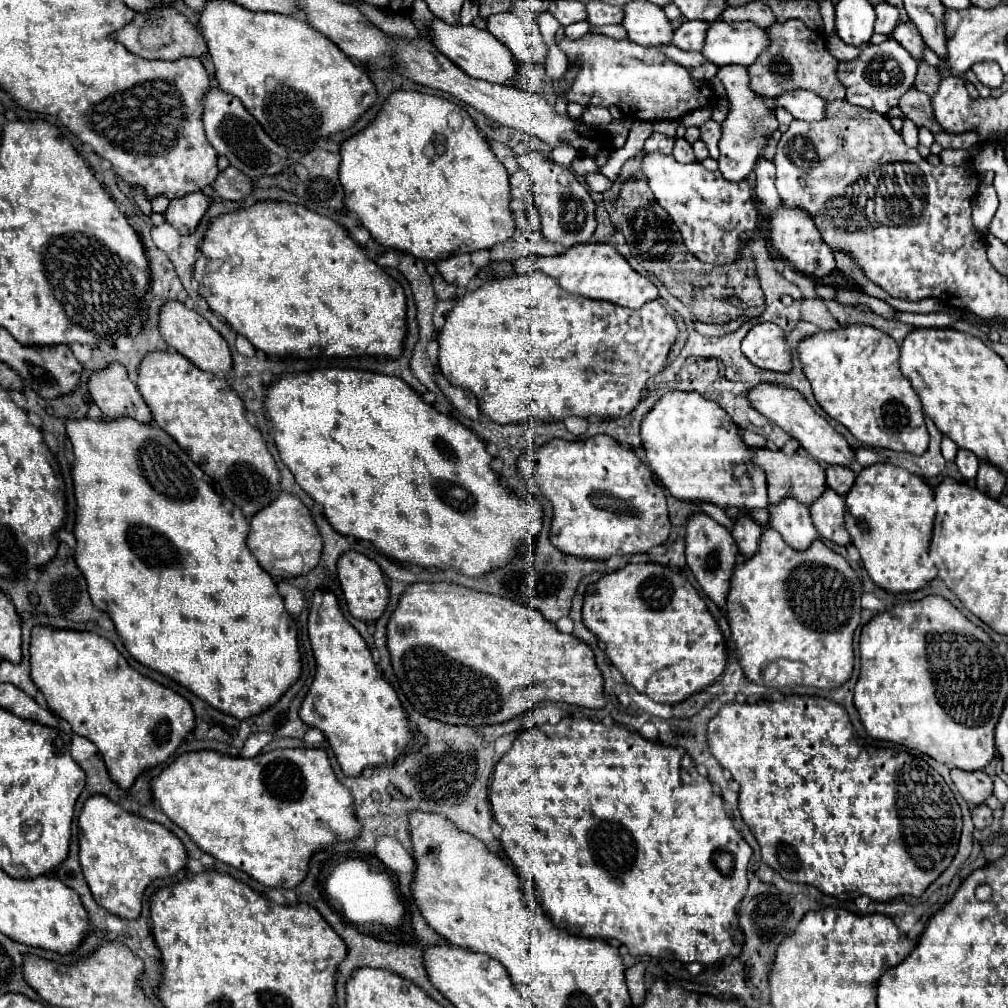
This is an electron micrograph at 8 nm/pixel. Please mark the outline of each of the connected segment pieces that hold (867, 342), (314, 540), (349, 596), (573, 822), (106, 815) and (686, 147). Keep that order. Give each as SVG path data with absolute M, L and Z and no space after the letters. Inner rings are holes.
M850 324L850 326L840 326L838 330L818 332L802 340L798 344L798 354L802 370L812 384L820 408L832 420L846 426L852 432L852 436L856 436L860 442L868 446L890 448L896 452L912 452L912 454L924 454L928 450L928 430L924 424L922 402L916 390L912 390L910 380L900 372L900 362L898 362L900 346L894 342L894 338L872 326Z
M282 492L278 500L250 518L248 548L258 558L258 564L274 579L296 577L310 572L318 564L322 554L322 536L318 534L310 510L302 504L302 500Z
M346 552L338 560L338 578L340 578L342 590L344 590L346 602L348 602L348 610L354 618L364 620L364 622L376 622L384 614L390 592L384 582L384 574L374 560L366 558L364 554L358 554L358 552Z
M564 718L556 726L538 726L538 730L532 730L528 734L528 738L526 732L522 732L514 740L512 748L496 762L490 804L494 820L502 828L500 842L506 850L506 856L518 868L518 876L522 878L524 886L532 884L536 888L542 908L546 910L546 914L550 914L552 922L558 928L578 936L618 940L634 958L652 956L714 966L716 962L722 962L724 958L736 958L742 952L744 934L738 926L738 904L748 890L746 872L752 848L746 844L740 832L734 830L732 820L722 808L722 796L712 792L710 780L698 774L692 758L686 754L684 748L646 740L638 732L630 732L626 726L620 724L604 726L602 722L592 722L588 718Z
M90 798L78 818L80 864L94 900L108 912L134 920L142 912L142 898L152 880L186 870L186 848L166 826L140 818L108 798Z
M678 138L678 140L674 142L674 152L672 152L672 156L674 156L678 162L682 162L682 164L696 162L694 152L692 152L692 146L690 146L684 138Z

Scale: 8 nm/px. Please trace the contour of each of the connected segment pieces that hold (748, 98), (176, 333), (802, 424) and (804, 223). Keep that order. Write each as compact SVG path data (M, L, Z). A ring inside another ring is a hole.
M738 64L722 66L718 70L718 78L722 80L722 84L726 88L728 102L730 102L730 112L728 112L726 120L720 124L722 138L718 144L720 154L722 154L722 146L724 146L724 164L720 158L718 158L718 164L720 164L720 172L726 180L740 182L740 180L748 178L748 174L754 170L754 162L758 162L758 158L764 156L768 136L772 136L778 130L778 120L774 116L774 110L762 100L762 96L758 96L754 90L750 90L748 70L744 66L738 66ZM734 118L740 118L736 132L734 132Z
M166 302L160 312L160 334L170 348L188 358L200 370L214 374L228 374L232 370L232 354L226 340L210 326L210 322L204 316L200 316L190 306L182 302Z
M762 384L762 386L754 388L754 390L750 390L748 398L750 398L750 404L758 412L762 412L766 418L774 420L780 428L790 432L802 444L802 448L812 458L816 458L818 462L834 464L834 466L846 466L846 468L854 466L854 450L856 448L850 446L846 442L846 438L828 424L828 420L818 416L812 410L812 406L802 398L802 394L798 390L790 390L786 386L776 386L776 384Z
M780 206L772 214L772 218L770 218L770 246L780 258L788 260L802 274L822 278L836 270L834 252L830 250L830 246L826 246L818 228L814 226L814 220L804 210L798 210L798 208L790 210L788 206Z

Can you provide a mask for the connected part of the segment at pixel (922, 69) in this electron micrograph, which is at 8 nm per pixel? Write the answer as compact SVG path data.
M926 62L918 64L918 74L916 74L916 82L914 82L916 90L926 92L928 96L934 96L938 92L940 80L942 80L942 74L938 74L938 68L928 66Z

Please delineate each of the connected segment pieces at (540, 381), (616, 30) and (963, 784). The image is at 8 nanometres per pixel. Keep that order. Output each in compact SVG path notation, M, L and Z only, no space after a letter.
M530 272L522 274L522 276L512 276L512 278L500 278L500 280L486 282L484 286L480 286L474 292L456 300L454 308L446 314L444 328L440 330L438 364L440 364L440 370L450 378L450 382L464 388L464 390L470 390L478 400L480 412L486 418L490 418L498 424L528 422L530 418L540 418L544 422L550 422L550 420L560 422L568 416L614 418L614 416L626 416L638 406L638 402L642 400L642 392L646 388L646 382L666 368L666 358L668 358L676 338L678 338L678 326L676 326L672 314L656 300L644 304L640 310L630 310L630 308L614 306L612 302L582 298L580 294L566 294L566 290L562 290L558 286L558 282L554 282L550 276L546 276L542 272Z
M618 24L618 26L598 26L598 28L590 28L590 32L592 34L606 34L608 38L618 38L618 40L626 38L626 30L624 30L622 24Z
M954 768L952 770L952 780L954 780L958 792L962 794L962 798L972 806L984 804L986 798L992 796L992 792L994 792L992 778L984 770L964 772L964 770Z

